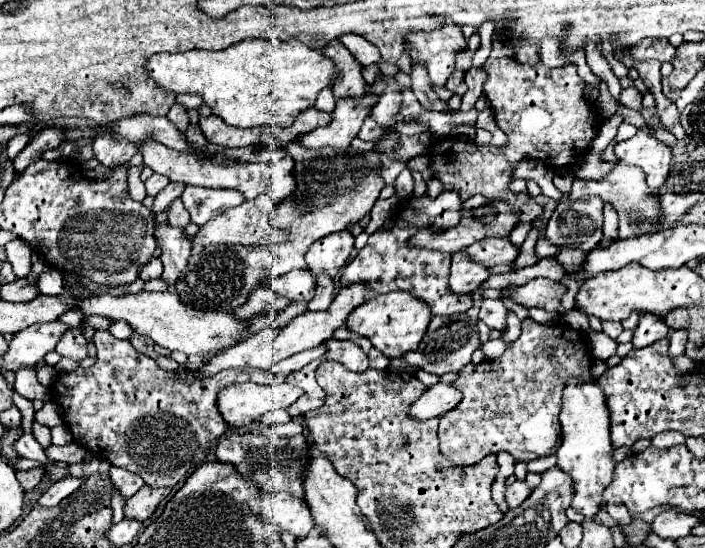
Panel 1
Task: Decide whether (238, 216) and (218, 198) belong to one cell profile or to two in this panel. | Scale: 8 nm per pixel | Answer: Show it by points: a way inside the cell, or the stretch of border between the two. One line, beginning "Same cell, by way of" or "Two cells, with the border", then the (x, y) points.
Two cells, with the border (205, 224), (210, 222), (211, 219), (222, 215), (222, 212), (227, 212), (230, 208), (237, 207), (237, 205), (241, 205), (245, 201)

